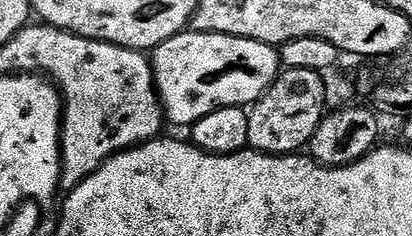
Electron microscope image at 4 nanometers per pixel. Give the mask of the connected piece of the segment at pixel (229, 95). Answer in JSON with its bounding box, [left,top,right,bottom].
[150,30,281,124]

